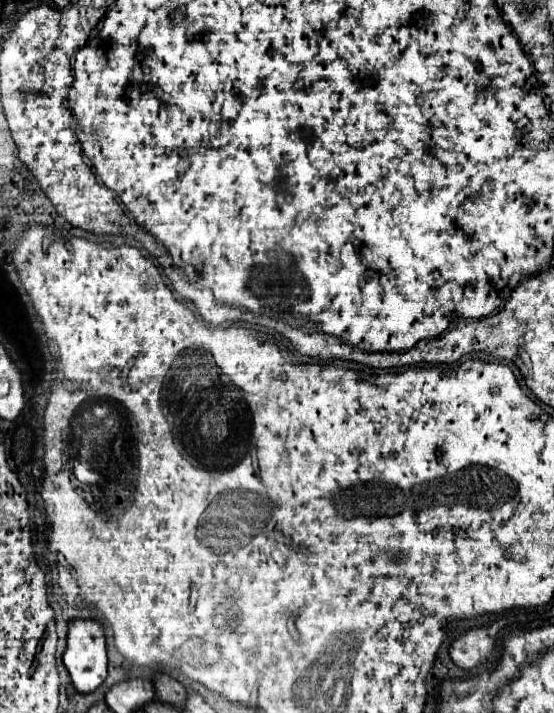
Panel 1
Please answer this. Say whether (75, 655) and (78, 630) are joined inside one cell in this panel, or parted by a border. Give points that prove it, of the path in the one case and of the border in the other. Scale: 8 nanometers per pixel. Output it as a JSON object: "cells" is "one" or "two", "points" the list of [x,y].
{"cells":"one","points":[[76,643]]}

